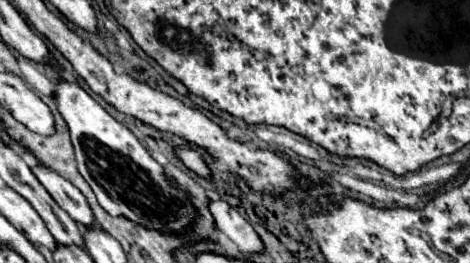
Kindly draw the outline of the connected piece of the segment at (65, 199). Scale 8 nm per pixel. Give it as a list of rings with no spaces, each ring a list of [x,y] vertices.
[[[44,165],[32,167],[32,173],[38,177],[38,181],[46,187],[46,191],[52,195],[52,199],[82,227],[98,227],[96,217],[92,215],[92,209],[88,207],[86,197],[76,189],[70,181],[60,177],[58,173],[50,171]]]

